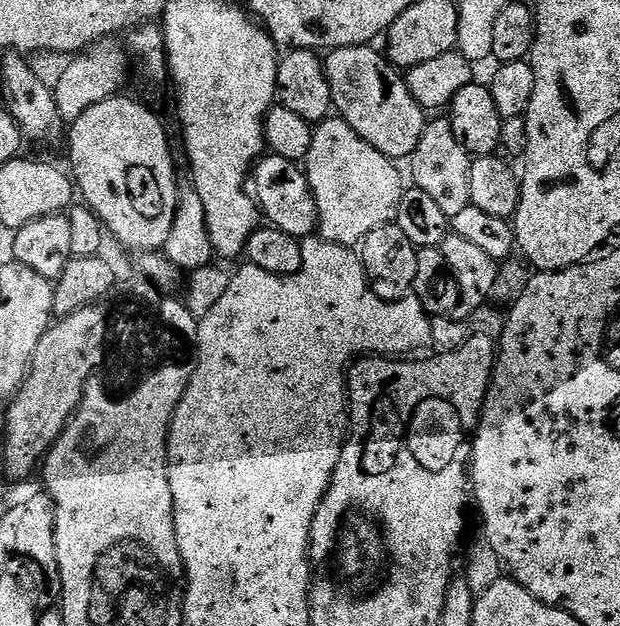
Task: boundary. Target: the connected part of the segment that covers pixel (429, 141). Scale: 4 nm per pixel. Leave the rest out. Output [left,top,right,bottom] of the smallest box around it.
[411,115,472,219]

